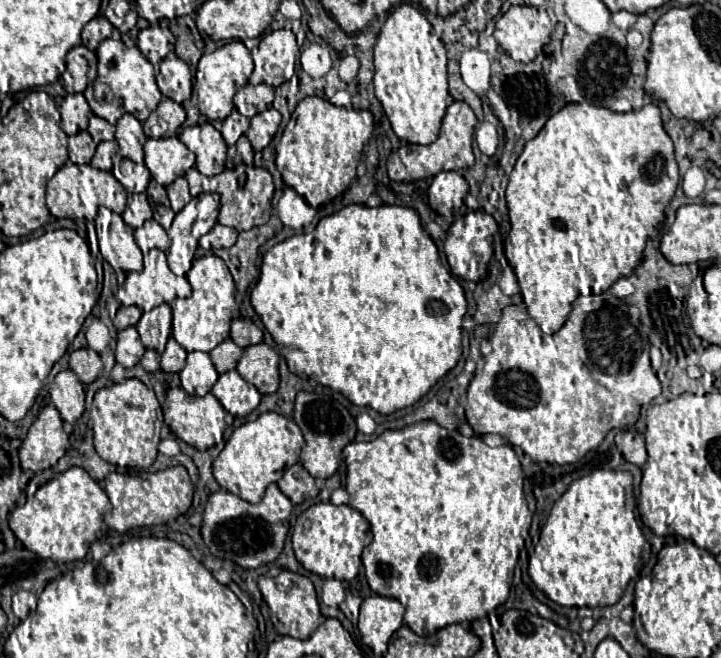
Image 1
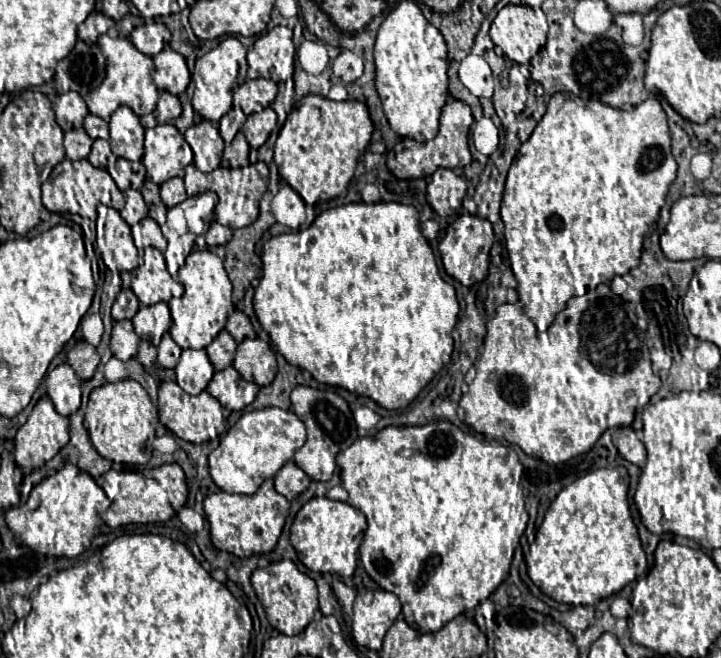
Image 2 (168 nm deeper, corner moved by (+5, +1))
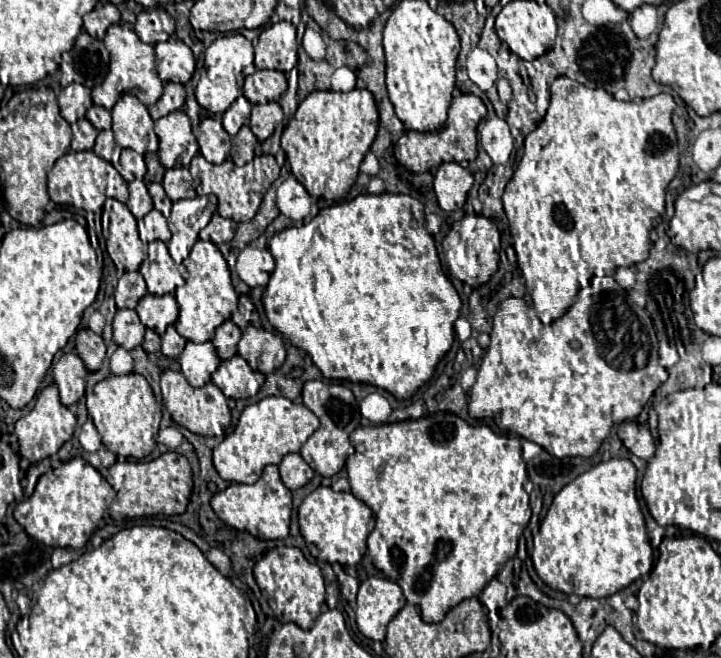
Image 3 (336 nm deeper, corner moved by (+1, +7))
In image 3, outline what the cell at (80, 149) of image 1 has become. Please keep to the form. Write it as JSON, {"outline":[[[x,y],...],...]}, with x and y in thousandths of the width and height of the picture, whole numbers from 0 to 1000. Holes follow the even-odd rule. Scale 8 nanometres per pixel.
{"outline":[[[110,181],[107,187],[98,190],[98,196],[101,196],[101,214],[98,214],[101,229],[123,229],[123,226],[129,226],[137,199],[121,181]]]}

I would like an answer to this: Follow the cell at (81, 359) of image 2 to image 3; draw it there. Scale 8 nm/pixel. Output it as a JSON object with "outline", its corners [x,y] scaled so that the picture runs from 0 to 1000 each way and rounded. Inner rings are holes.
{"outline":[[[112,500],[104,515],[104,533],[123,564],[135,564],[146,543],[146,521],[140,509],[129,506],[126,500]]]}

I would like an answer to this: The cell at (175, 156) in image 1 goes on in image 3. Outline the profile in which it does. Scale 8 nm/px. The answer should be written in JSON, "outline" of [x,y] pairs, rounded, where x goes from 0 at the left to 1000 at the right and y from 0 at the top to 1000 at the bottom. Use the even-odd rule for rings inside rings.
{"outline":[[[254,169],[218,181],[215,202],[221,208],[218,239],[229,257],[262,254],[262,245],[276,233],[276,220],[265,199],[265,184]]]}

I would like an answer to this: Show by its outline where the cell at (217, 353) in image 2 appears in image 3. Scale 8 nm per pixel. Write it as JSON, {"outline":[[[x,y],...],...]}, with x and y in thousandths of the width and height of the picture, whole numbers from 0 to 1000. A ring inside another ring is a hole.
{"outline":[[[312,488],[309,494],[304,494],[298,512],[295,512],[295,524],[301,530],[301,540],[312,549],[320,546],[323,540],[329,540],[329,521],[331,521],[334,503],[323,488]]]}

